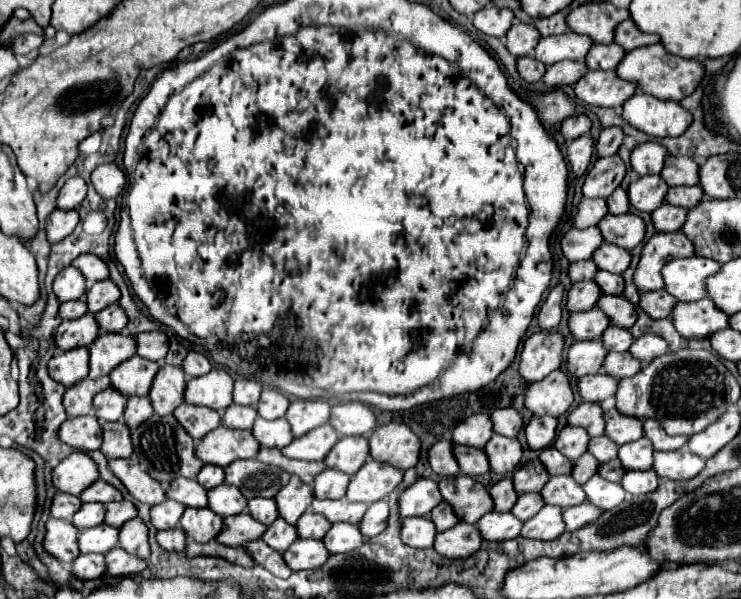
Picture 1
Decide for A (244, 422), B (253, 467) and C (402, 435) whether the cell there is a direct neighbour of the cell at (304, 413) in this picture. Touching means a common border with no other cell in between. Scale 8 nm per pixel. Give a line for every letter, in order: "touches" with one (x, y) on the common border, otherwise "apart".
A: apart
B: apart
C: apart

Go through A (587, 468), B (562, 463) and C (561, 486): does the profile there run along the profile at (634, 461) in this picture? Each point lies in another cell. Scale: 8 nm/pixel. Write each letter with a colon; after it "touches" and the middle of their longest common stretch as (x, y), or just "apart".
A: apart
B: apart
C: apart

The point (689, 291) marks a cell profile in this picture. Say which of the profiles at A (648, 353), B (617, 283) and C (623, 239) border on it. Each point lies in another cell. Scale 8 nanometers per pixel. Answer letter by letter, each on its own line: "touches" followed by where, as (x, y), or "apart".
A: apart
B: apart
C: apart

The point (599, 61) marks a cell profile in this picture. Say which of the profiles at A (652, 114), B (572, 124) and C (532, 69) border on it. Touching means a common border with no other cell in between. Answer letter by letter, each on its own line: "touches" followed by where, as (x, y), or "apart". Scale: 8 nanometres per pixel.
A: apart
B: apart
C: apart

